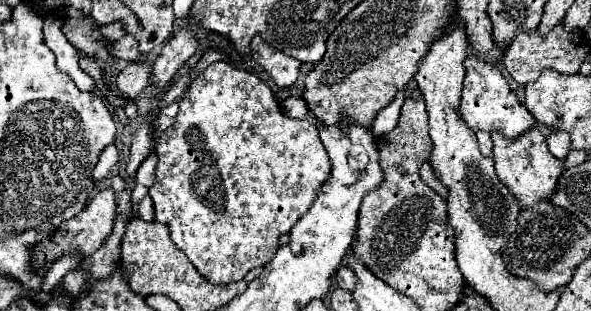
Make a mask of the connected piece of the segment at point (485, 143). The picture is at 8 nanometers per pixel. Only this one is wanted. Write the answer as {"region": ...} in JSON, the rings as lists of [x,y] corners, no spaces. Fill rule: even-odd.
{"region":[[[478,131],[476,139],[480,143],[480,153],[486,155],[486,157],[492,157],[492,139],[490,139],[490,135],[484,133],[484,131]]]}

